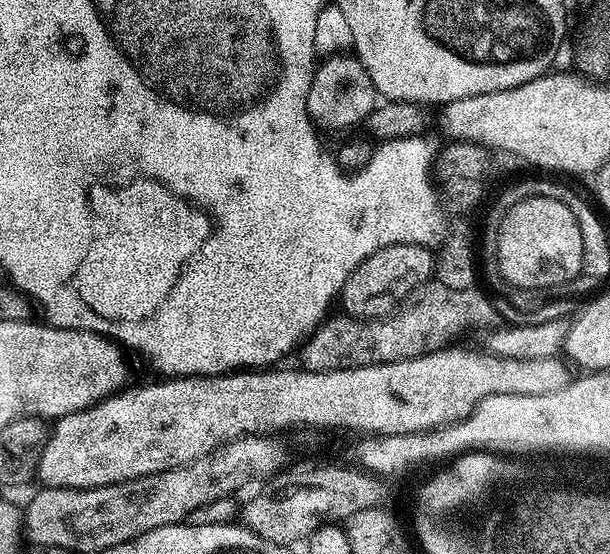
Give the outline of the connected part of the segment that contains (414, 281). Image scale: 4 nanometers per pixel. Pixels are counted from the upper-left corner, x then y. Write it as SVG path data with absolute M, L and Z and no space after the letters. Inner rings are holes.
M394 244L362 260L362 264L358 264L354 272L350 272L346 284L338 295L338 302L344 305L343 313L365 320L379 318L389 313L397 303L407 299L413 291L425 285L433 277L434 254L431 254L432 252L429 247L418 244Z

